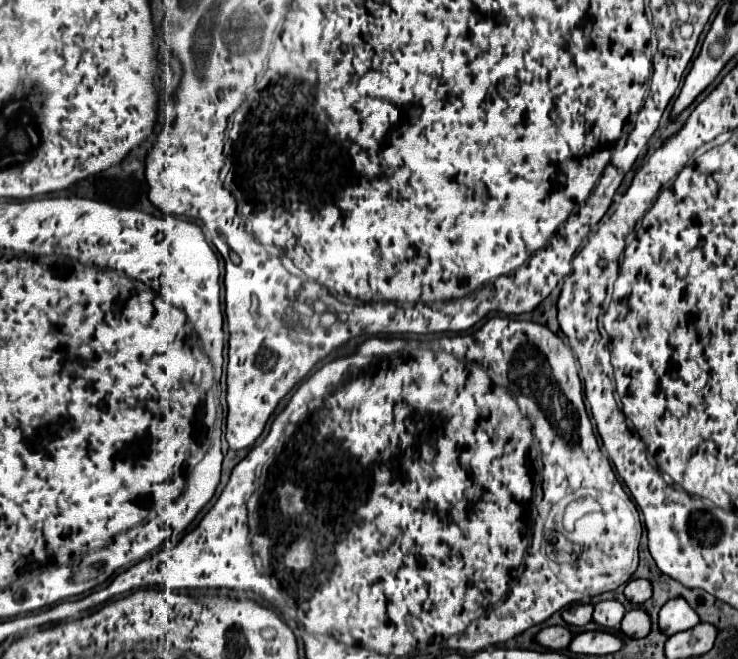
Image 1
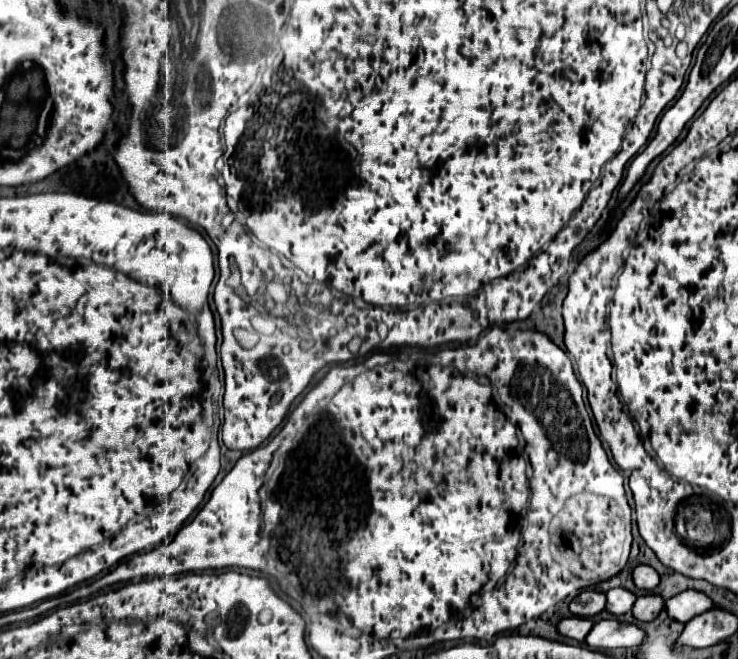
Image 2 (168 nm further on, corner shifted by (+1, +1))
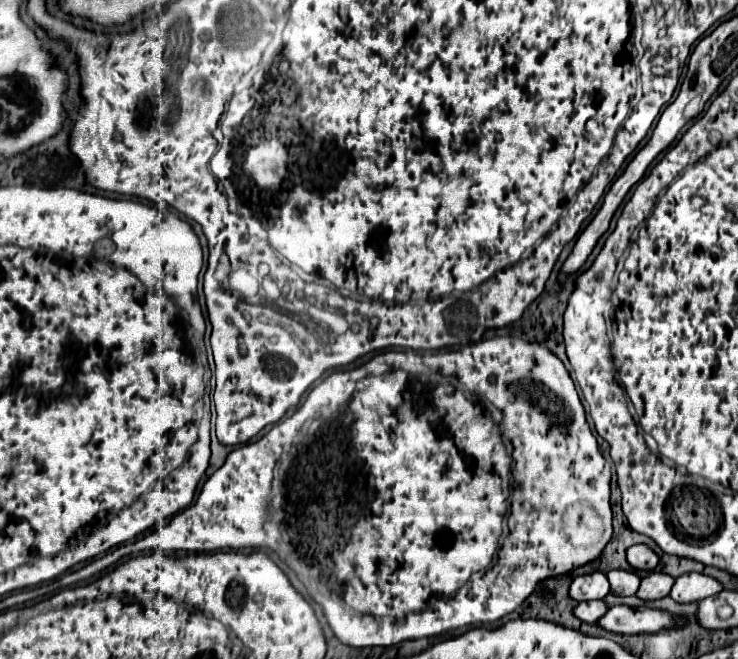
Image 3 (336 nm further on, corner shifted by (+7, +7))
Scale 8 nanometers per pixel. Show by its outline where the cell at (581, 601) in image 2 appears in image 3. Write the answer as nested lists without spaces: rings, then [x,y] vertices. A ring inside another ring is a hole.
[[[602,571],[578,575],[570,585],[570,597],[576,601],[604,599],[608,593],[610,593],[610,583]]]

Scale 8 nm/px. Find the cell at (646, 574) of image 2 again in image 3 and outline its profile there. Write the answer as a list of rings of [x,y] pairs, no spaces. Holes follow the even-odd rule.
[[[632,545],[628,549],[628,563],[638,571],[652,571],[658,565],[658,555],[648,545]]]

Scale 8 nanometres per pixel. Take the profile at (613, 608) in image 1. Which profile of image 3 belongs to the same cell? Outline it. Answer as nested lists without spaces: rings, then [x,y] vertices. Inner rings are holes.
[[[614,569],[614,571],[608,571],[608,579],[610,579],[612,593],[616,595],[634,595],[640,585],[640,575],[636,571]]]

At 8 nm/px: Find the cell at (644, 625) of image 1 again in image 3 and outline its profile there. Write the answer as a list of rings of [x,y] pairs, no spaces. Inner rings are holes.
[[[650,571],[642,583],[640,583],[640,589],[638,589],[638,597],[644,599],[644,601],[654,601],[654,599],[662,599],[670,593],[672,585],[674,585],[674,577],[668,575],[668,573],[662,573],[662,571]]]

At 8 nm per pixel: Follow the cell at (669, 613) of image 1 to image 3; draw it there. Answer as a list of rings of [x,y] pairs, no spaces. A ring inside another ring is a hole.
[[[684,573],[676,579],[670,595],[678,603],[694,603],[722,591],[722,583],[704,573]]]

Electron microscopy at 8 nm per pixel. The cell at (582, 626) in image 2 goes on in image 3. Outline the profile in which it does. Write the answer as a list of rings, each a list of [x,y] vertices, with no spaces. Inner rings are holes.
[[[584,601],[574,609],[576,617],[582,619],[584,623],[596,623],[606,611],[608,611],[608,605],[604,601]]]

